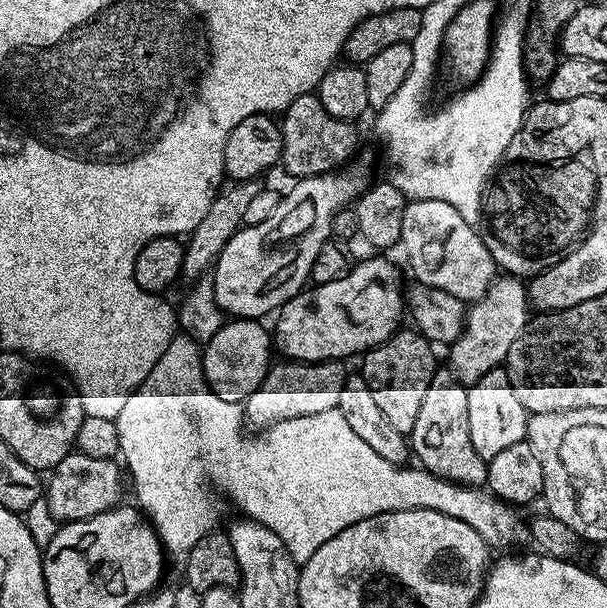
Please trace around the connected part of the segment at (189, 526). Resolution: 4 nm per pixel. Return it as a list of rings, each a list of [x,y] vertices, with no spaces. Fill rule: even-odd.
[[[184,333],[175,334],[173,341],[169,341],[169,349],[161,353],[161,361],[153,365],[147,380],[136,387],[129,401],[125,401],[114,423],[119,438],[118,454],[124,459],[130,486],[131,483],[135,486],[135,499],[140,503],[142,514],[155,528],[168,556],[186,557],[193,545],[212,530],[211,495],[207,492],[210,483],[221,494],[228,495],[246,518],[273,529],[300,565],[307,563],[325,541],[337,537],[337,533],[349,525],[381,513],[409,509],[429,509],[433,513],[445,513],[445,517],[457,517],[457,521],[465,521],[465,525],[477,529],[492,548],[527,549],[532,546],[530,526],[522,523],[502,499],[486,489],[463,487],[437,477],[418,465],[395,465],[385,461],[353,433],[338,409],[313,413],[309,417],[293,417],[251,433],[255,435],[247,435],[244,408],[238,403],[221,401],[221,397],[211,391],[203,378],[200,344]]]

